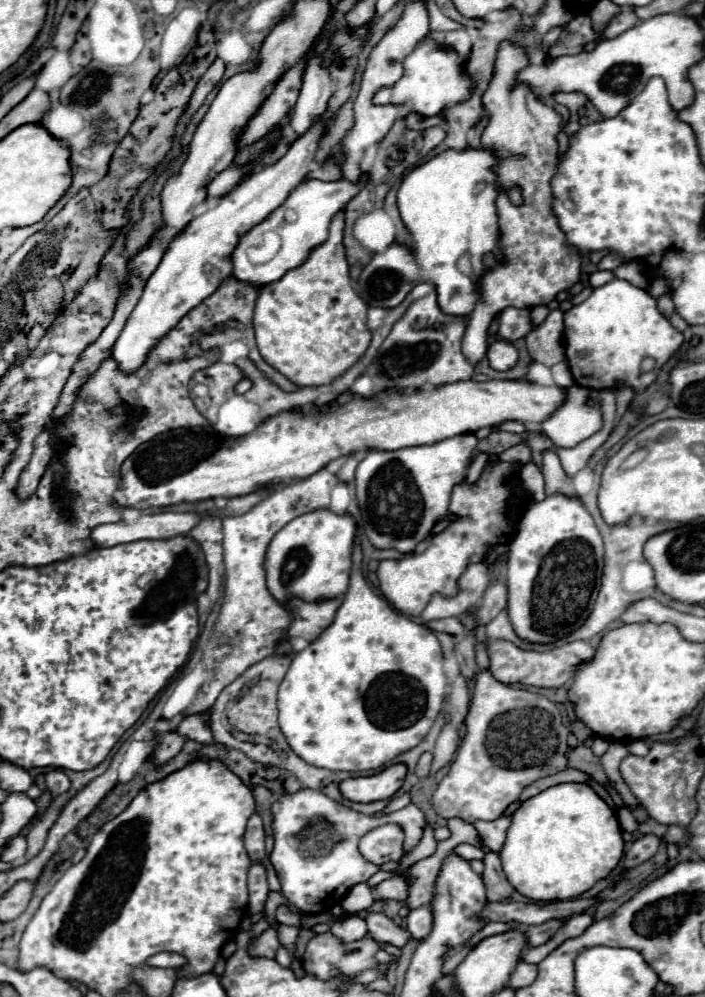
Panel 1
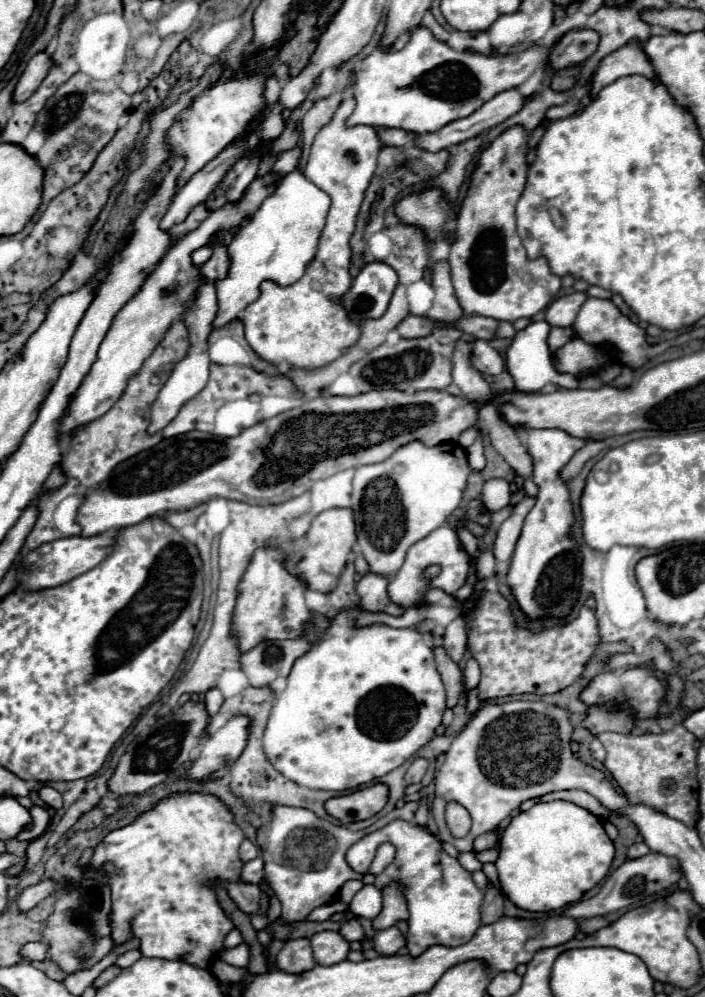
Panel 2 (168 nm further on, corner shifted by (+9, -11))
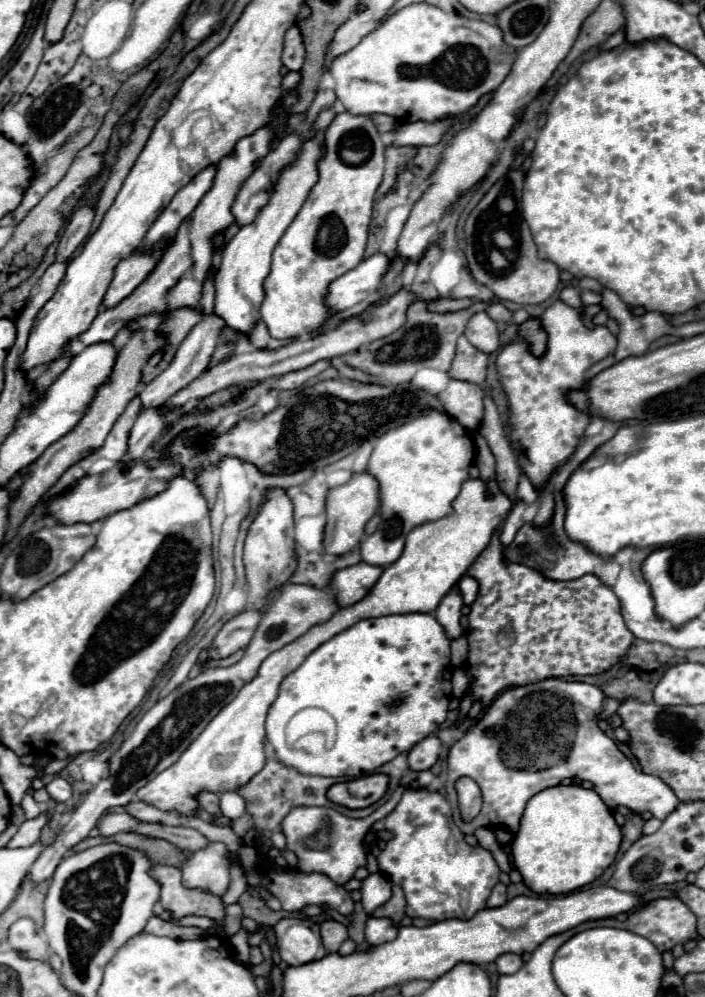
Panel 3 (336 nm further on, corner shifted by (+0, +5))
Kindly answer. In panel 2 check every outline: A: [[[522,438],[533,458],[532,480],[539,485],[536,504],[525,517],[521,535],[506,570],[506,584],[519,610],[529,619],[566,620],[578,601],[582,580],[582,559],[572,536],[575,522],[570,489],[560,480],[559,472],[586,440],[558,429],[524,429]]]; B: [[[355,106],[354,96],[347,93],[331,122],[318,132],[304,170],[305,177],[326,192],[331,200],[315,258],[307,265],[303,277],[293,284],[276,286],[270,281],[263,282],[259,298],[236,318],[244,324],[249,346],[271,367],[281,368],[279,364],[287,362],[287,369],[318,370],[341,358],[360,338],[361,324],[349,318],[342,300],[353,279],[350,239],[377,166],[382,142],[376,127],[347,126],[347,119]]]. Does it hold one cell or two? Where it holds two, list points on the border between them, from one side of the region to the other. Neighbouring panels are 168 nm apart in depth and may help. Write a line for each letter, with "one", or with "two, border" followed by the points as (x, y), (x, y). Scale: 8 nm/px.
A: one
B: one

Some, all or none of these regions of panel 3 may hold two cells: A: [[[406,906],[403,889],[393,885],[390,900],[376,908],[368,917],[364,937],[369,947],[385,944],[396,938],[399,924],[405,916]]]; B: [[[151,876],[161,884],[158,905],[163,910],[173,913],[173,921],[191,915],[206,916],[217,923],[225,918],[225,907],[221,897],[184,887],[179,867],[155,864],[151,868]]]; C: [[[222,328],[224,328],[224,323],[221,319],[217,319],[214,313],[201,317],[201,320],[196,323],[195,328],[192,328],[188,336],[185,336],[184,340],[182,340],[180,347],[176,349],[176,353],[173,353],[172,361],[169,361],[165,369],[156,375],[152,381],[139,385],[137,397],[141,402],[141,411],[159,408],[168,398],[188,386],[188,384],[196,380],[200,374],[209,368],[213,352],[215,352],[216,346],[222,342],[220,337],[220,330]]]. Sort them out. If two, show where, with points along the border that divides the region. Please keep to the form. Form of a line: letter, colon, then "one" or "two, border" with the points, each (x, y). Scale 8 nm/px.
A: two, border (370, 915), (387, 917), (397, 927)
B: one
C: one

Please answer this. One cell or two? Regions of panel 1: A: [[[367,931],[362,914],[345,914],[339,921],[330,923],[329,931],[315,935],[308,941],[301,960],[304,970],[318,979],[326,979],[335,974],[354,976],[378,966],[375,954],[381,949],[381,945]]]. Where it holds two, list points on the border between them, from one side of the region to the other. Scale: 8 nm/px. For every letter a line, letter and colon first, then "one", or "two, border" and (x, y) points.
A: two, border (329, 932), (345, 942), (357, 940), (366, 934)

